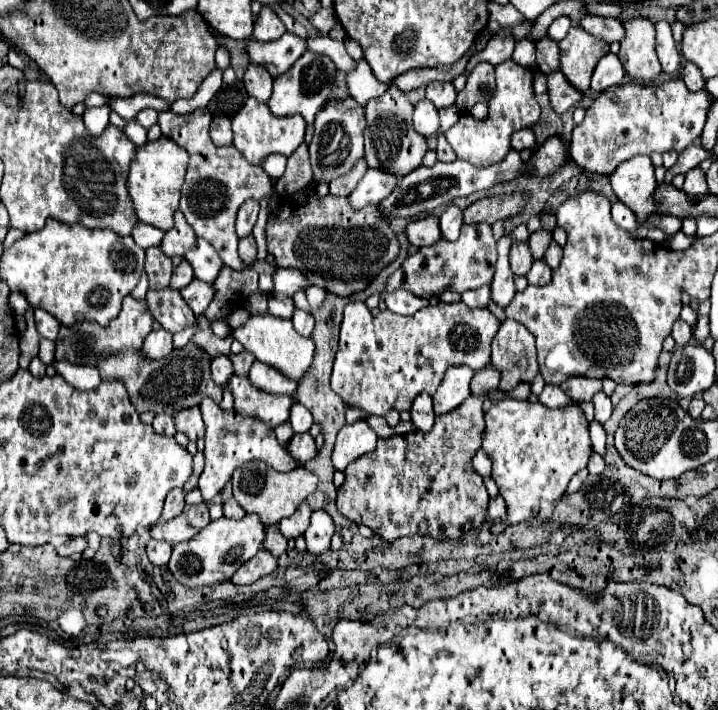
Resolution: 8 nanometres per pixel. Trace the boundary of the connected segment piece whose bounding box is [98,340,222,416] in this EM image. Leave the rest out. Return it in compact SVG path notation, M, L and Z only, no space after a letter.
M190 340L184 348L178 348L168 356L170 358L164 358L160 362L148 362L140 350L136 354L110 354L98 362L98 370L102 380L120 380L126 386L128 398L138 412L150 410L154 414L164 412L174 416L184 408L198 406L204 396L210 396L214 402L222 400L222 386L216 386L216 382L212 382L210 356L202 348Z

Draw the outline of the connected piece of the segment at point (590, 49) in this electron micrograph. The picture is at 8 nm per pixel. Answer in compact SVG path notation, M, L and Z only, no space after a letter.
M572 26L566 38L558 42L560 46L560 72L568 82L586 92L590 88L590 78L596 62L608 54L608 44L588 36L580 26Z

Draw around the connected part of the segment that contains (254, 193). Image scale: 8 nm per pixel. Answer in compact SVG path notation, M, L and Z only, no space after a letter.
M206 108L194 110L190 114L178 116L174 112L160 112L158 114L158 124L162 128L162 136L174 140L178 146L182 146L190 160L188 160L188 170L182 186L182 196L180 196L180 210L186 216L186 222L194 228L194 232L202 238L206 238L220 254L222 262L240 270L240 268L254 268L258 274L274 274L276 268L268 266L266 260L255 261L254 264L246 266L238 255L239 239L234 232L234 220L240 204L246 198L256 198L260 200L272 190L272 180L270 176L260 168L250 164L234 146L230 148L218 148L212 144L208 136L212 114Z

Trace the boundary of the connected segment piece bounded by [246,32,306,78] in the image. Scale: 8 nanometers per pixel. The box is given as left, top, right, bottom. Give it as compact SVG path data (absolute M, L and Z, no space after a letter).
M286 32L282 38L274 42L248 42L248 56L250 62L264 66L272 78L284 74L304 52L306 52L306 38L298 38Z

